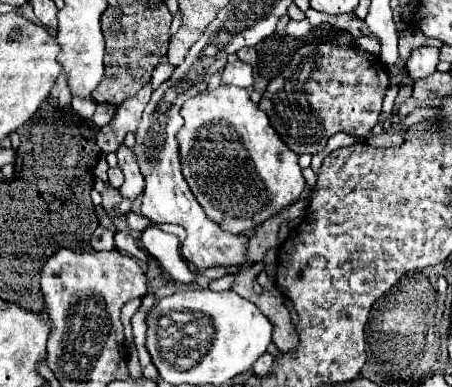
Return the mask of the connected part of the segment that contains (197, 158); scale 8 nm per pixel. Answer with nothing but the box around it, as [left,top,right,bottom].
[178,86,304,234]

